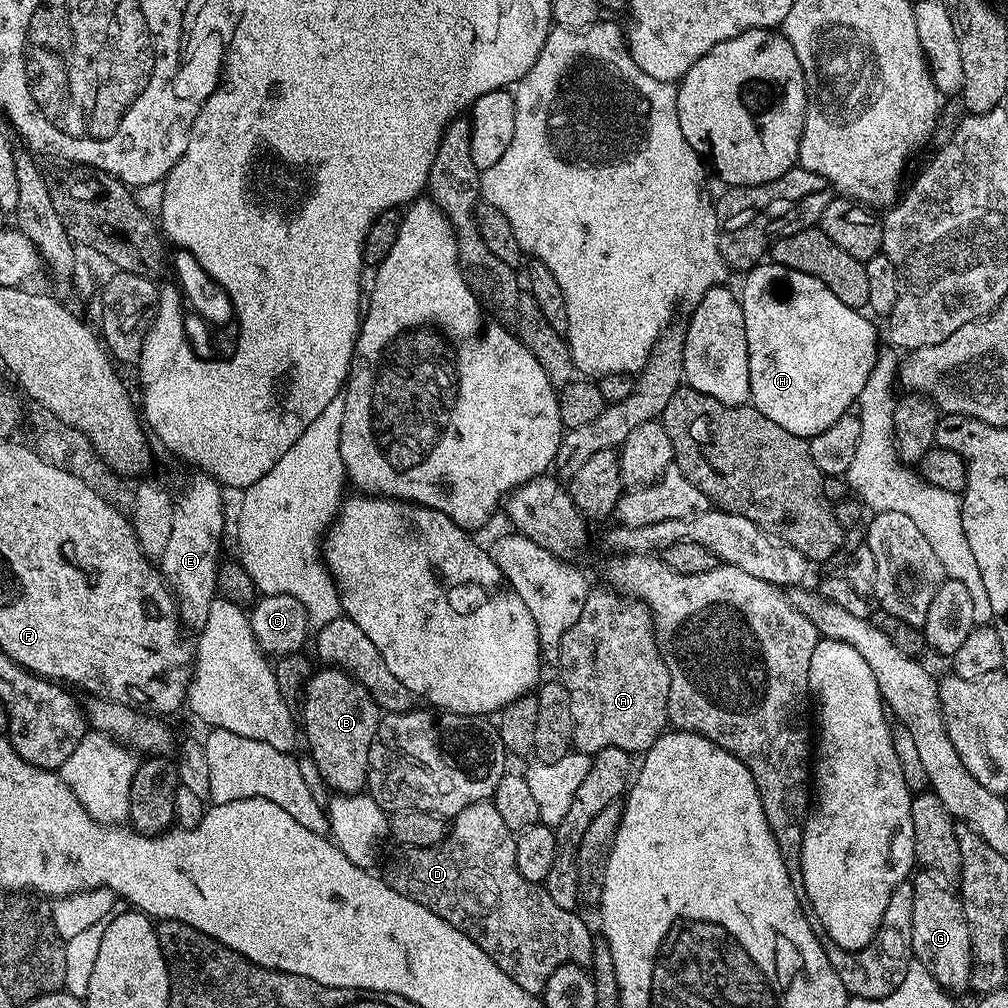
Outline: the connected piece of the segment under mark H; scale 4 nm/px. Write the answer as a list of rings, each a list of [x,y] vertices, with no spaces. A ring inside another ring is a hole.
[[[761,262],[756,267],[747,269],[745,276],[748,277],[744,280],[744,289],[739,289],[738,295],[746,318],[746,346],[748,347],[748,361],[750,362],[750,390],[752,391],[750,403],[753,408],[757,408],[762,414],[766,414],[766,418],[770,418],[770,422],[782,426],[782,430],[790,430],[790,434],[798,434],[805,438],[822,434],[822,430],[834,426],[834,422],[838,422],[842,417],[849,415],[851,408],[848,407],[851,404],[853,407],[859,401],[862,390],[866,386],[866,378],[870,378],[870,370],[874,370],[876,365],[878,355],[876,328],[864,317],[865,313],[861,309],[846,306],[846,302],[840,301],[835,296],[834,290],[830,290],[830,286],[826,286],[816,276],[802,274],[798,270],[790,270],[786,266],[771,262]]]

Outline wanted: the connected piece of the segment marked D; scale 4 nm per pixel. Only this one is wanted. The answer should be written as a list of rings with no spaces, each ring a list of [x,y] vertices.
[[[483,800],[477,804],[466,806],[451,821],[448,835],[441,844],[429,848],[408,848],[401,856],[396,856],[382,871],[383,879],[391,888],[399,888],[404,895],[414,902],[426,906],[434,914],[438,914],[450,926],[460,929],[476,943],[481,950],[495,962],[500,969],[522,990],[543,993],[549,987],[553,976],[563,969],[565,964],[588,966],[592,963],[592,942],[594,933],[588,929],[586,921],[580,914],[570,910],[562,910],[554,898],[550,898],[544,884],[526,882],[522,874],[518,874],[516,865],[516,838],[506,822],[502,822],[502,814],[492,805],[491,800]]]

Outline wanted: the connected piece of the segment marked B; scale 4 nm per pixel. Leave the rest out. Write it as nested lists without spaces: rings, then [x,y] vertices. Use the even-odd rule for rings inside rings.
[[[326,666],[322,669],[324,670],[319,669],[313,673],[302,693],[300,720],[303,735],[304,732],[306,734],[307,751],[318,766],[321,778],[329,789],[335,793],[359,793],[365,789],[368,780],[369,748],[372,745],[368,741],[368,724],[380,724],[382,709],[372,700],[365,686],[357,682],[345,669],[335,666]]]

